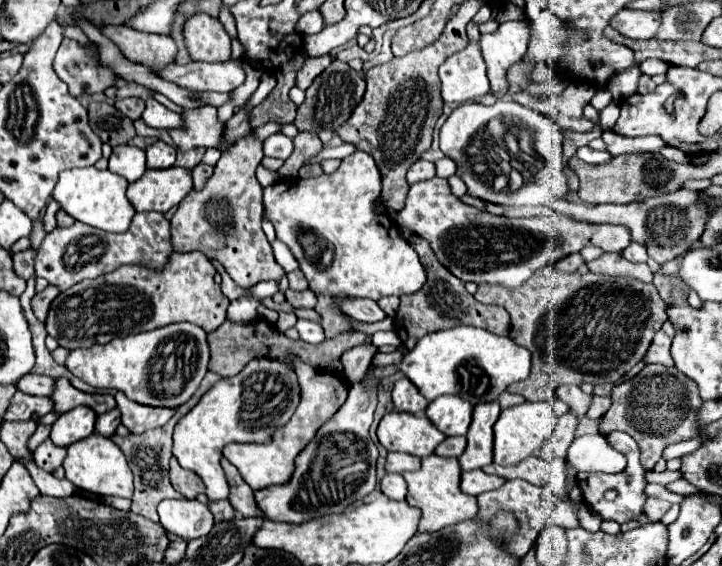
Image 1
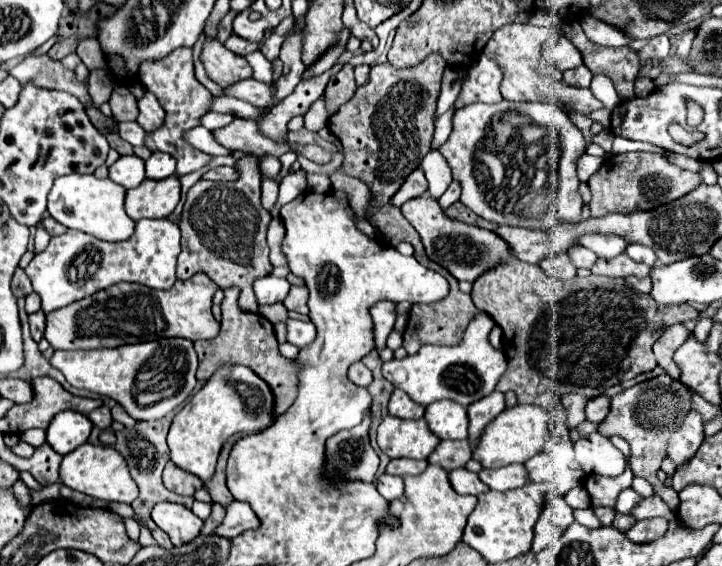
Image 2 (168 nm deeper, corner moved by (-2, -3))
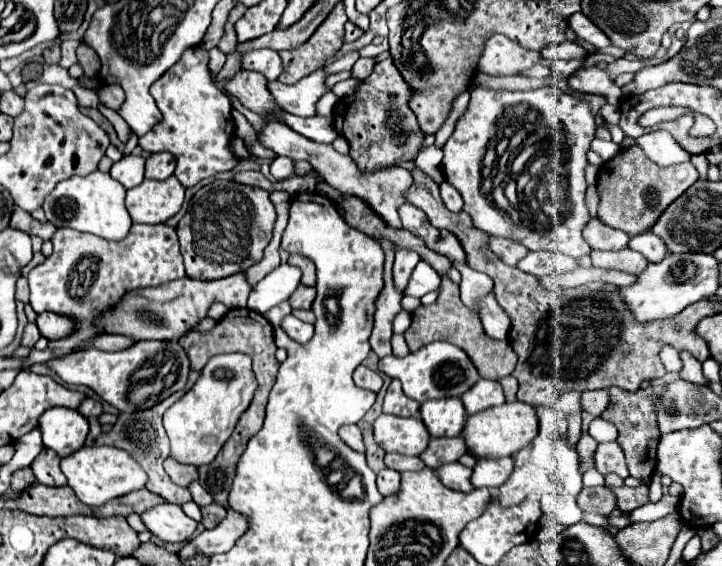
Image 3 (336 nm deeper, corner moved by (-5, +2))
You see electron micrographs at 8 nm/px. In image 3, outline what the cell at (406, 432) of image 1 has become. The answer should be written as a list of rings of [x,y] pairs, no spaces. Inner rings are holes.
[[[386,413],[374,421],[374,437],[386,453],[400,455],[422,455],[432,439],[418,417],[396,417]]]

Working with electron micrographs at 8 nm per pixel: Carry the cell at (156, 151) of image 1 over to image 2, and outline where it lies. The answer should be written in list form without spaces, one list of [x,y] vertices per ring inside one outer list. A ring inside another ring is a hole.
[[[153,152],[149,160],[145,160],[147,178],[151,180],[163,180],[175,174],[175,158],[163,152]]]

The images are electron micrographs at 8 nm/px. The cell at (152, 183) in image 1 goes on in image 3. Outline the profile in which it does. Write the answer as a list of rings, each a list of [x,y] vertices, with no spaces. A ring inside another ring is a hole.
[[[174,175],[164,181],[144,179],[126,193],[126,209],[134,223],[164,223],[180,211],[182,201],[184,187]]]

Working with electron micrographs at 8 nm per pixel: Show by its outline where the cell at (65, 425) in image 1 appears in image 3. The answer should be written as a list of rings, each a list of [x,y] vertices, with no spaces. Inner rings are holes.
[[[52,407],[38,423],[44,445],[54,449],[60,457],[78,451],[88,435],[88,421],[76,409]]]

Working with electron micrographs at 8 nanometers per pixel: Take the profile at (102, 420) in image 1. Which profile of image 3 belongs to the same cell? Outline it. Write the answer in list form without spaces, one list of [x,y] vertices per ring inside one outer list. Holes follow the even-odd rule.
[[[86,399],[82,403],[82,407],[78,407],[78,411],[84,417],[100,417],[102,415],[102,403],[100,401],[94,401],[94,399]]]

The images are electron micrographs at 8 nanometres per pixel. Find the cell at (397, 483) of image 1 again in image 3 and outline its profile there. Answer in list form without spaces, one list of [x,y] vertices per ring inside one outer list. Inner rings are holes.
[[[382,469],[378,473],[378,491],[386,497],[386,495],[394,495],[400,489],[400,473],[394,469]]]

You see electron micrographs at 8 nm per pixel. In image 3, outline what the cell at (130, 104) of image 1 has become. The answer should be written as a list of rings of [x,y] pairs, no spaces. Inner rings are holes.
[[[104,85],[98,95],[100,95],[100,101],[106,107],[110,107],[110,109],[120,109],[122,103],[124,103],[124,99],[126,99],[126,95],[124,95],[124,91],[122,91],[120,85]]]

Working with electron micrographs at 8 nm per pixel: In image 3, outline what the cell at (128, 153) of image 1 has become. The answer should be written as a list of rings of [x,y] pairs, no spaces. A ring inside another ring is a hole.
[[[126,155],[112,165],[110,175],[126,189],[132,189],[134,185],[140,185],[144,181],[144,159],[136,155]]]

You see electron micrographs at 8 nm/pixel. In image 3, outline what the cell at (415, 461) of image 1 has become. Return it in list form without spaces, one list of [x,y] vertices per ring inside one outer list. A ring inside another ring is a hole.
[[[388,453],[384,457],[384,463],[388,469],[394,469],[394,471],[418,471],[424,467],[422,459],[420,457],[408,457],[408,455],[400,455],[400,453]]]

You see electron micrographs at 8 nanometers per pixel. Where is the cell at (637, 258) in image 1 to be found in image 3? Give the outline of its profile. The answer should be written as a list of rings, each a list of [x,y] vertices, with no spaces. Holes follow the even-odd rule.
[[[648,231],[640,233],[640,235],[634,235],[630,239],[628,247],[638,251],[638,253],[642,253],[650,263],[658,263],[666,255],[666,245],[662,243],[662,239],[658,239],[656,235],[650,235]]]

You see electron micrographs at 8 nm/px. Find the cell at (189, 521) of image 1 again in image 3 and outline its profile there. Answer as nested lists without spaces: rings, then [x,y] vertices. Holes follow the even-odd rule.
[[[162,503],[142,513],[142,521],[150,529],[152,535],[156,535],[162,541],[178,543],[190,539],[190,535],[196,531],[198,521],[190,519],[180,505],[174,503]]]

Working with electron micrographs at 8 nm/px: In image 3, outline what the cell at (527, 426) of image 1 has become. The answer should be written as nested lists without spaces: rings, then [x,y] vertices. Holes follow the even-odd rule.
[[[514,401],[514,403],[502,403],[498,407],[490,407],[486,411],[480,411],[478,415],[470,415],[466,419],[464,439],[468,453],[476,459],[488,457],[488,459],[500,459],[500,457],[512,457],[524,447],[530,447],[532,441],[538,435],[538,415],[536,409],[530,403]]]

